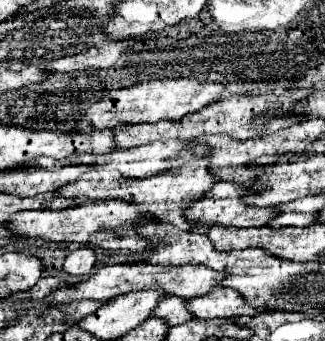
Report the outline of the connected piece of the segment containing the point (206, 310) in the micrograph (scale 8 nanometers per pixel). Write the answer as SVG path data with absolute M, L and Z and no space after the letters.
M214 287L208 295L194 297L188 301L188 311L198 319L214 319L214 317L240 317L240 315L256 315L262 309L250 307L242 295L230 291L230 287Z

